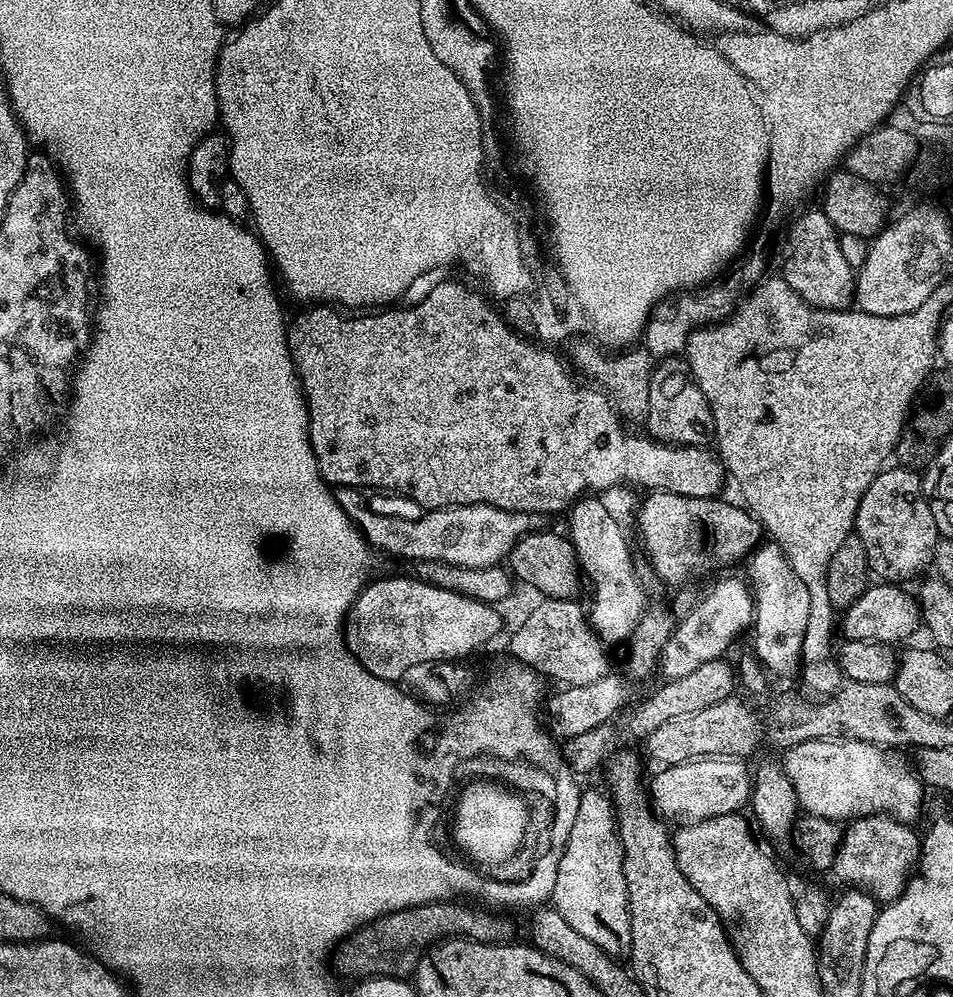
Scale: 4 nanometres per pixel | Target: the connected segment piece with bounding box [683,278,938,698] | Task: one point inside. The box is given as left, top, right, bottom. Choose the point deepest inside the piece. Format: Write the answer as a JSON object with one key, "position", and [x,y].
{"position":[808,404]}

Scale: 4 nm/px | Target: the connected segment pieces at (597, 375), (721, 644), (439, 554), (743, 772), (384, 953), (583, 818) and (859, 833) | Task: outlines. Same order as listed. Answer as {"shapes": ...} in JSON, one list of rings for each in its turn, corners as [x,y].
{"shapes":[[[[580,338],[575,342],[577,344],[572,348],[571,363],[577,369],[580,367],[589,376],[585,377],[598,385],[600,391],[612,401],[612,407],[625,421],[643,421],[648,415],[650,406],[650,378],[654,367],[651,354],[642,346],[628,346],[623,350],[605,350],[592,338]]],[[[728,576],[720,580],[705,596],[701,595],[692,609],[679,617],[672,638],[660,655],[659,675],[665,681],[683,678],[693,673],[706,662],[714,662],[725,655],[724,651],[731,646],[739,632],[744,632],[754,624],[754,601],[752,590],[747,579]]],[[[453,504],[447,508],[433,508],[420,514],[424,516],[418,517],[417,520],[407,520],[404,516],[379,516],[368,508],[351,509],[350,515],[356,527],[360,529],[361,536],[380,554],[389,552],[392,556],[402,556],[412,560],[411,562],[437,560],[467,568],[497,567],[501,562],[507,561],[512,547],[521,536],[527,536],[529,532],[541,527],[539,515],[531,512],[511,512],[489,504]]],[[[701,756],[699,760],[687,760],[681,764],[670,764],[659,769],[660,773],[650,780],[650,803],[665,821],[680,820],[681,825],[696,824],[711,816],[726,816],[740,810],[749,803],[754,779],[743,759],[734,756]]],[[[464,902],[419,904],[417,908],[403,908],[380,916],[357,929],[339,949],[340,968],[348,976],[375,978],[394,976],[398,980],[415,977],[416,967],[433,946],[453,938],[477,940],[483,944],[507,941],[508,924],[500,916],[490,916],[467,908]]],[[[585,787],[582,791],[576,821],[557,869],[551,903],[578,934],[585,935],[605,953],[618,958],[627,955],[632,948],[628,886],[615,804],[611,795],[601,788]]],[[[883,814],[857,816],[843,829],[834,872],[837,872],[845,880],[845,885],[862,888],[865,892],[869,892],[871,896],[876,897],[877,901],[891,902],[896,900],[904,893],[904,888],[914,875],[914,869],[920,863],[921,837],[918,832],[916,836],[916,832],[912,828],[915,827],[911,823],[895,820],[894,817]]]]}

